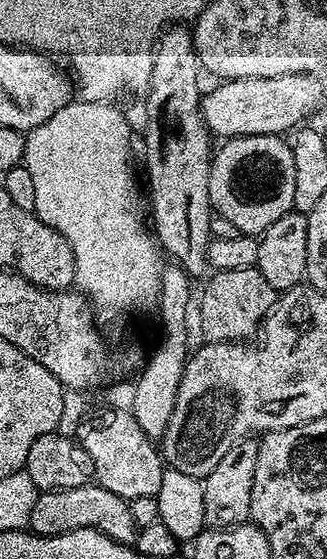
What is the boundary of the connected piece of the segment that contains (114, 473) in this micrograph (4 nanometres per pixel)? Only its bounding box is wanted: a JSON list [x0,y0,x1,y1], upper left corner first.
[77,407,165,501]

